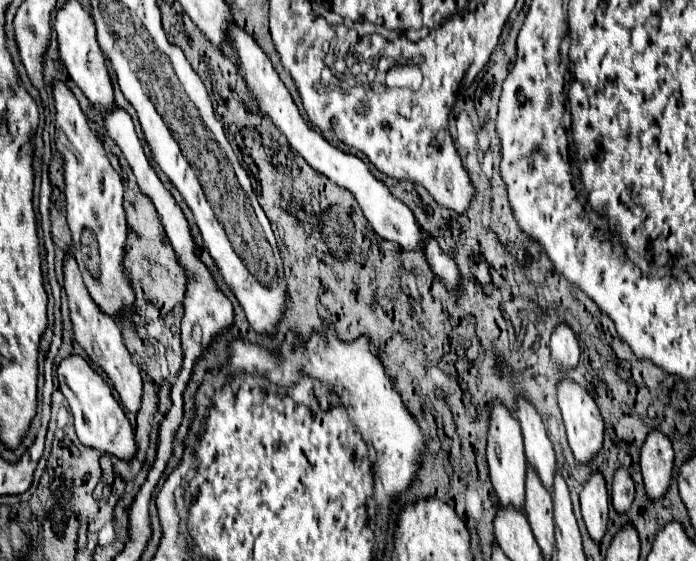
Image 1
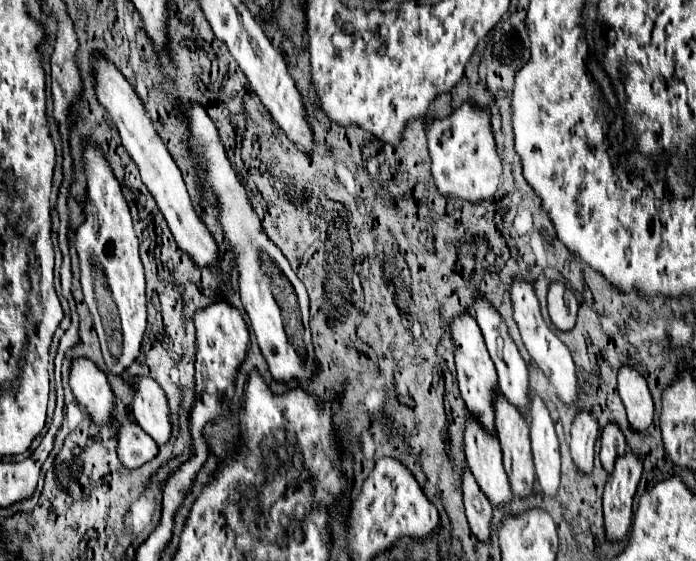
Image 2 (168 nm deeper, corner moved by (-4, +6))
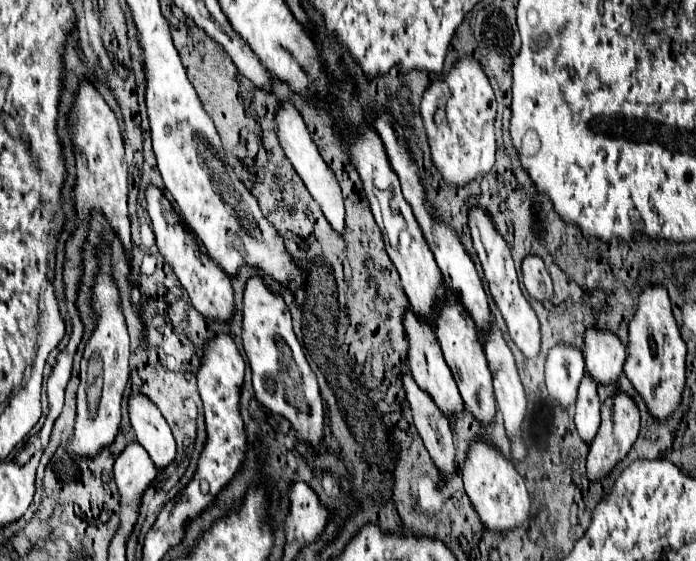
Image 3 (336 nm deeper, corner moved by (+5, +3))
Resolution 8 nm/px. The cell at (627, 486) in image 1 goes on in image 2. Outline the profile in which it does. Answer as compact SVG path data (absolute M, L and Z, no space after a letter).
M609 424L601 434L601 450L599 450L599 460L607 474L611 474L611 470L615 470L615 458L619 458L619 454L623 454L623 452L627 452L625 436L617 426Z

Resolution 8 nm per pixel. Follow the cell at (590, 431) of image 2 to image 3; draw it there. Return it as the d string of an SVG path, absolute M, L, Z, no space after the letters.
M558 343L548 351L544 379L550 397L554 397L560 405L564 407L574 405L582 373L584 373L584 359L578 347Z

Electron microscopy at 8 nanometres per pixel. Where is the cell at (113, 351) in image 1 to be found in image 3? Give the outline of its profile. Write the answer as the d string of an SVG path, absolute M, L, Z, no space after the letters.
M136 393L128 401L130 423L136 431L136 441L146 449L158 471L164 471L174 463L176 443L170 427L158 407L144 395Z

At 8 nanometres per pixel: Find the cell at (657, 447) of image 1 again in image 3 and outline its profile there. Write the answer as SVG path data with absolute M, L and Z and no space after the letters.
M594 325L584 331L584 365L594 381L618 387L624 357L624 345L608 327Z

